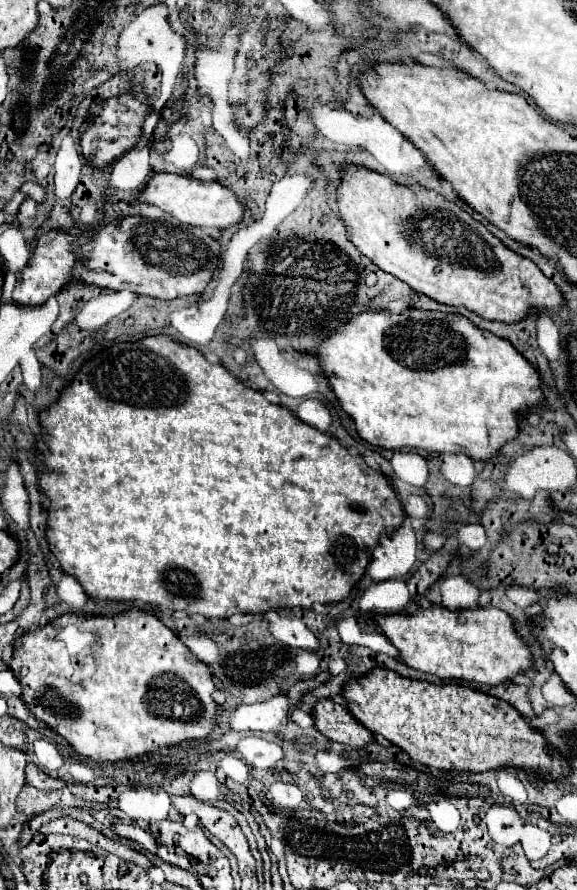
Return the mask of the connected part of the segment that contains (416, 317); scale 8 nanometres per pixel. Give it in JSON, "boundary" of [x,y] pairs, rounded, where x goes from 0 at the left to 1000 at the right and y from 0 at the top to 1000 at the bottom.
{"boundary":[[[709,348],[702,353],[681,353],[681,351],[629,351],[605,360],[601,364],[588,366],[584,373],[560,382],[560,387],[549,391],[549,398],[556,402],[560,416],[570,420],[570,427],[577,431],[581,445],[588,447],[591,458],[612,470],[619,485],[629,494],[636,494],[646,501],[671,503],[671,506],[695,506],[695,503],[730,503],[740,508],[757,510],[809,510],[820,517],[844,519],[851,517],[879,494],[889,494],[899,488],[899,463],[920,456],[945,456],[945,445],[938,438],[938,425],[934,418],[913,407],[875,380],[858,380],[858,375],[844,375],[841,371],[830,371],[823,364],[809,362],[799,353],[771,353],[771,351],[740,351],[740,348]]]}

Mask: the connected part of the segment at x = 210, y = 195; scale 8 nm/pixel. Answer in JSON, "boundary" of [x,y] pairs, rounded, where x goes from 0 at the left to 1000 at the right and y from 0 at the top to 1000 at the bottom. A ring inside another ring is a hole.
{"boundary":[[[269,196],[258,202],[255,211],[244,216],[244,227],[265,229],[303,243],[310,249],[345,256],[380,256],[380,258],[404,256],[418,252],[425,243],[425,231],[400,211],[380,204],[352,204],[331,198],[307,198],[307,196]]]}

